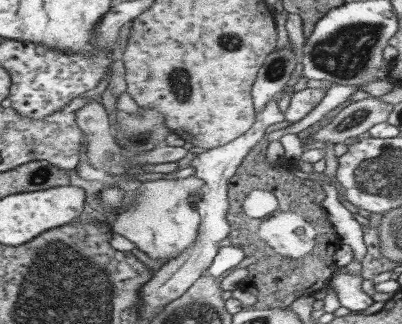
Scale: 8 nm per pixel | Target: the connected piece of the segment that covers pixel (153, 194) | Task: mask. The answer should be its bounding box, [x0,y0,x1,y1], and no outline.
[111,176,204,260]

